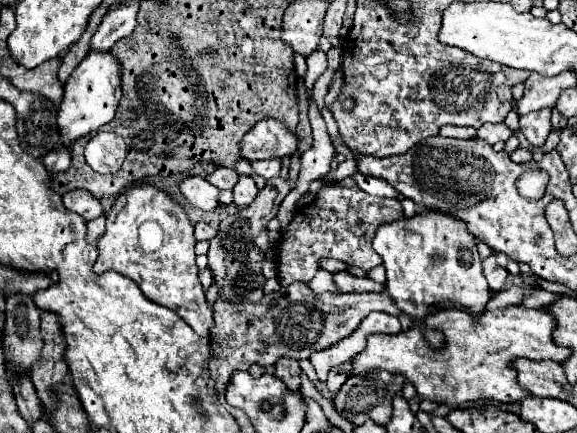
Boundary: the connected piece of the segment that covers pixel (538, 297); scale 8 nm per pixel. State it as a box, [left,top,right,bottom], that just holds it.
[521,290,561,309]

